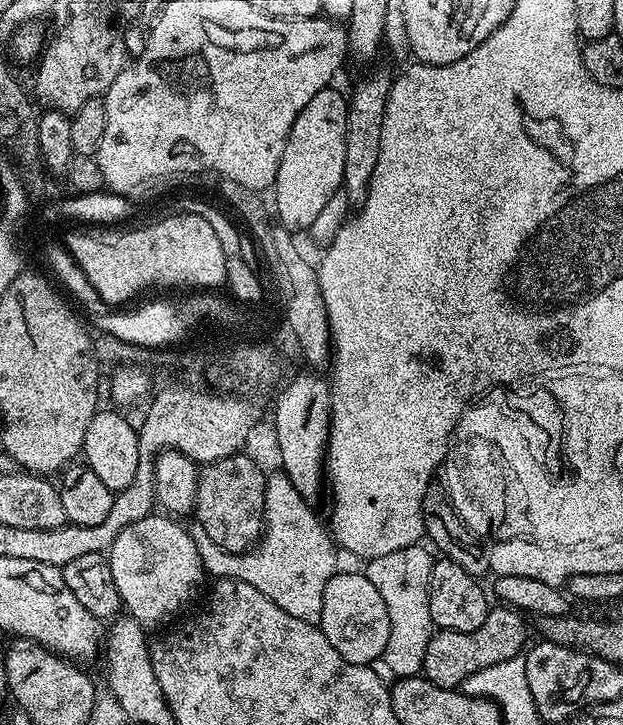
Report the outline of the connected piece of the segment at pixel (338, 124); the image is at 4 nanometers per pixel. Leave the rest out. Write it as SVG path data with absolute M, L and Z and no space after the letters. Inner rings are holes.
M329 86L321 90L318 94L314 94L314 98L310 98L302 114L298 114L298 118L294 118L294 126L290 130L290 138L286 138L286 150L282 150L282 162L278 162L278 174L276 175L276 183L274 185L274 193L276 192L276 216L279 227L287 228L289 233L301 234L307 233L310 226L314 226L314 218L318 218L318 213L322 211L322 206L326 206L326 202L330 202L330 198L334 198L336 192L341 191L344 182L344 167L346 166L346 118L348 117L348 101L345 93L335 92L335 87Z

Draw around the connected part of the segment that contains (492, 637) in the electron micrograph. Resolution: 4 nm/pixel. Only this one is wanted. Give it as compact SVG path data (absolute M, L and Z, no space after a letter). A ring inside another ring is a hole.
M496 606L489 611L486 622L478 630L469 632L437 631L432 637L430 646L426 646L424 655L423 677L443 688L459 689L470 674L486 670L506 658L514 658L525 651L528 640L528 628L524 625L525 617L515 608ZM528 640L528 641L527 641ZM524 643L525 648L524 648ZM524 648L524 649L523 649Z

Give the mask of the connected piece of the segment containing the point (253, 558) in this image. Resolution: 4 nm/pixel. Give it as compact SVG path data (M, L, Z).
M283 470L269 471L264 481L264 530L260 533L259 540L246 552L227 552L218 542L210 542L210 534L202 530L198 522L187 525L190 538L194 546L198 546L198 554L204 563L204 571L209 577L221 580L237 580L246 582L246 586L254 586L258 594L266 594L274 606L282 606L286 614L294 618L302 618L302 622L310 622L319 625L322 614L322 594L326 582L336 575L338 565L336 565L337 545L334 543L329 531L316 517L316 512L311 508L309 501L290 482L290 478Z

